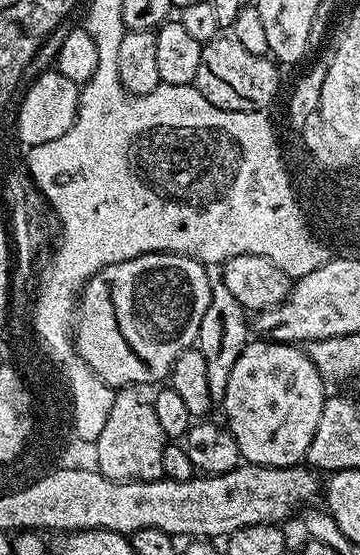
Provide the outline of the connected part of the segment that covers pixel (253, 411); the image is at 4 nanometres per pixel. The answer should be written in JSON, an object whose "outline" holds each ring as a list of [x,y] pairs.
{"outline":[[[253,340],[243,348],[227,392],[224,425],[239,444],[242,459],[250,466],[295,466],[305,462],[307,448],[319,428],[327,397],[326,379],[300,345]]]}

